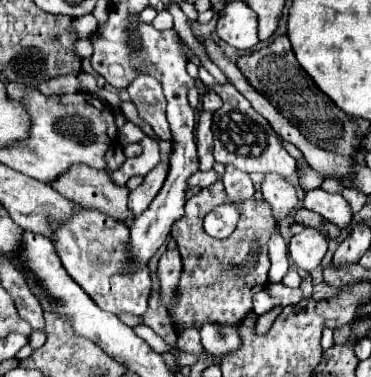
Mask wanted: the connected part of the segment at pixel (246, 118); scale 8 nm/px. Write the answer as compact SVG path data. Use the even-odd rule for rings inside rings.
M203 65L199 67L199 77L205 83L205 87L211 87L223 99L223 105L213 113L213 117L215 117L215 121L213 121L215 161L223 163L223 165L235 165L237 169L241 169L245 173L261 173L261 175L263 173L283 173L283 177L287 177L287 181L297 189L301 200L304 190L299 185L296 160L281 145L279 137L275 135L273 127L265 121L265 117L255 113L251 103L233 85L217 83Z

